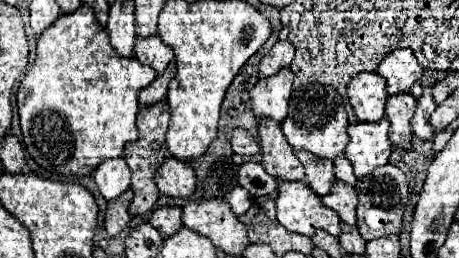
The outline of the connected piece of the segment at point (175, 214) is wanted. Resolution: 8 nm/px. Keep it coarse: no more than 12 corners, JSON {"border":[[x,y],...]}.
{"border":[[157,208],[149,222],[163,238],[183,228],[181,208]]}

